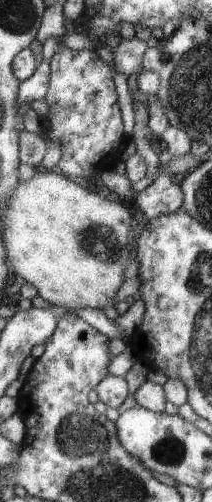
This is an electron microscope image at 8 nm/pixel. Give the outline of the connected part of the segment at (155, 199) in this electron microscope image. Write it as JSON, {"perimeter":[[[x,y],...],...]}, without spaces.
{"perimeter":[[[168,150],[160,153],[158,179],[147,189],[133,196],[133,203],[146,215],[149,221],[183,208],[184,191],[182,191],[181,185],[176,185],[172,181],[172,177],[166,171],[166,163],[170,161],[171,157],[172,154]]]}

